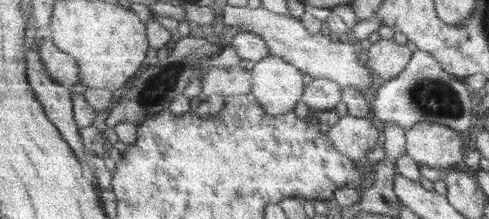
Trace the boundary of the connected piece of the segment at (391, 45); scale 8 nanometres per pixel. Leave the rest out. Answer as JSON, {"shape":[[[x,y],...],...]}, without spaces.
{"shape":[[[381,39],[371,45],[367,51],[366,66],[379,79],[379,82],[389,81],[401,75],[407,69],[414,55],[406,45],[399,45],[397,40]]]}

